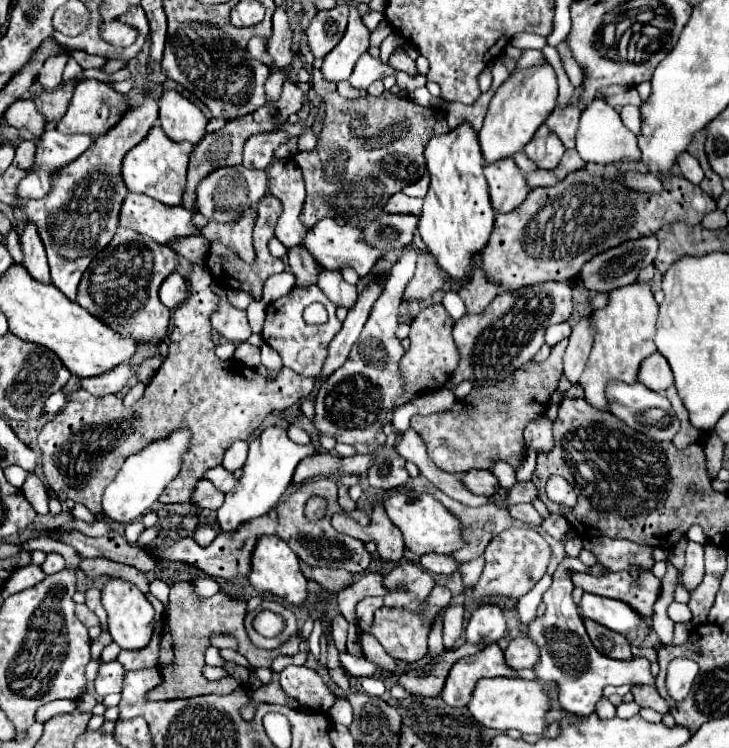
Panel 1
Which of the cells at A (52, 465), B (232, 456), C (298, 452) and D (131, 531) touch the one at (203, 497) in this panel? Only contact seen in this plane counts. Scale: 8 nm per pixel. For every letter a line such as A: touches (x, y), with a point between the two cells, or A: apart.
A: touches (194, 489)
B: apart
C: touches (222, 503)
D: apart

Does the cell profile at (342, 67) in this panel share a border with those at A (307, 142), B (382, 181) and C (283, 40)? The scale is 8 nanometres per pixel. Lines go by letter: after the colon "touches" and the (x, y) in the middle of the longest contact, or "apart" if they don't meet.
A: apart
B: touches (325, 77)
C: apart

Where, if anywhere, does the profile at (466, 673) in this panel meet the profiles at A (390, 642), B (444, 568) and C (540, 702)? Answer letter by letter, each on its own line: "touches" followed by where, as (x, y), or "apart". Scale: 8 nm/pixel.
A: apart
B: apart
C: touches (486, 677)

